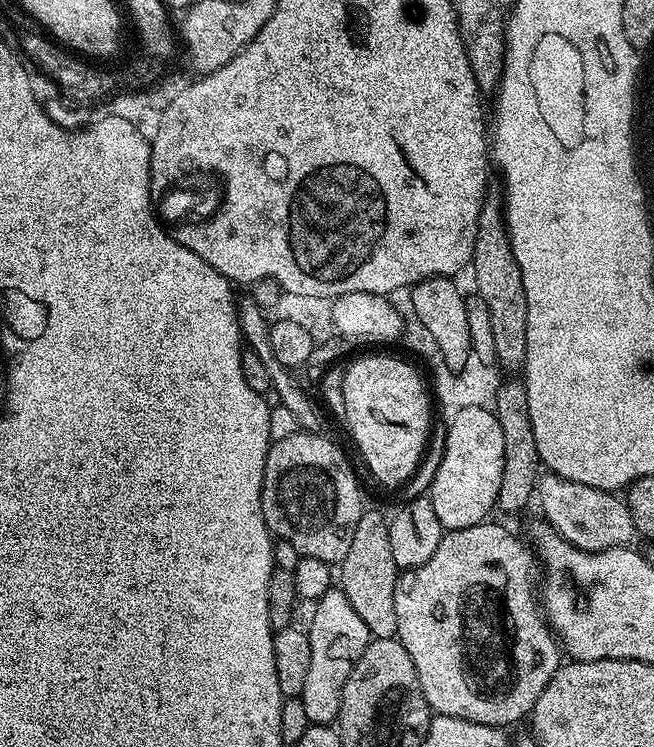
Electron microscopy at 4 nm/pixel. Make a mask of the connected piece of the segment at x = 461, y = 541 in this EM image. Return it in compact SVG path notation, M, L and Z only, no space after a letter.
M485 522L445 531L442 542L438 542L438 550L434 550L428 562L397 575L394 614L398 614L398 630L395 639L399 640L402 646L406 646L406 654L410 654L414 670L418 670L418 682L422 686L422 694L435 715L462 718L504 730L507 729L507 724L516 724L523 716L525 719L531 713L542 690L546 690L550 678L560 669L562 644L547 619L542 618L541 609L538 607L538 557L535 551L525 541L524 545L510 529L492 523Z

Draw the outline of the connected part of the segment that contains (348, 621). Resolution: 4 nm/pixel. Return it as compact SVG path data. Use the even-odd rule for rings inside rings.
M332 586L315 601L312 621L306 624L310 638L310 671L306 674L306 683L302 686L300 701L306 709L309 725L335 725L338 710L342 706L342 686L346 686L346 678L350 678L350 670L354 670L354 662L362 658L370 639L366 622L358 618L354 606L350 606L350 598L339 586Z

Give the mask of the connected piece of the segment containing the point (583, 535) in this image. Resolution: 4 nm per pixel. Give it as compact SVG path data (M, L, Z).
M544 474L541 475L536 485L536 496L538 497L538 504L540 500L540 508L544 511L543 519L546 523L549 524L558 535L566 538L566 542L570 542L574 546L578 546L587 552L601 552L607 548L622 548L631 545L633 543L632 536L635 537L637 535L634 518L628 509L627 499L621 498L615 492L598 490L594 486L575 484L561 476Z

